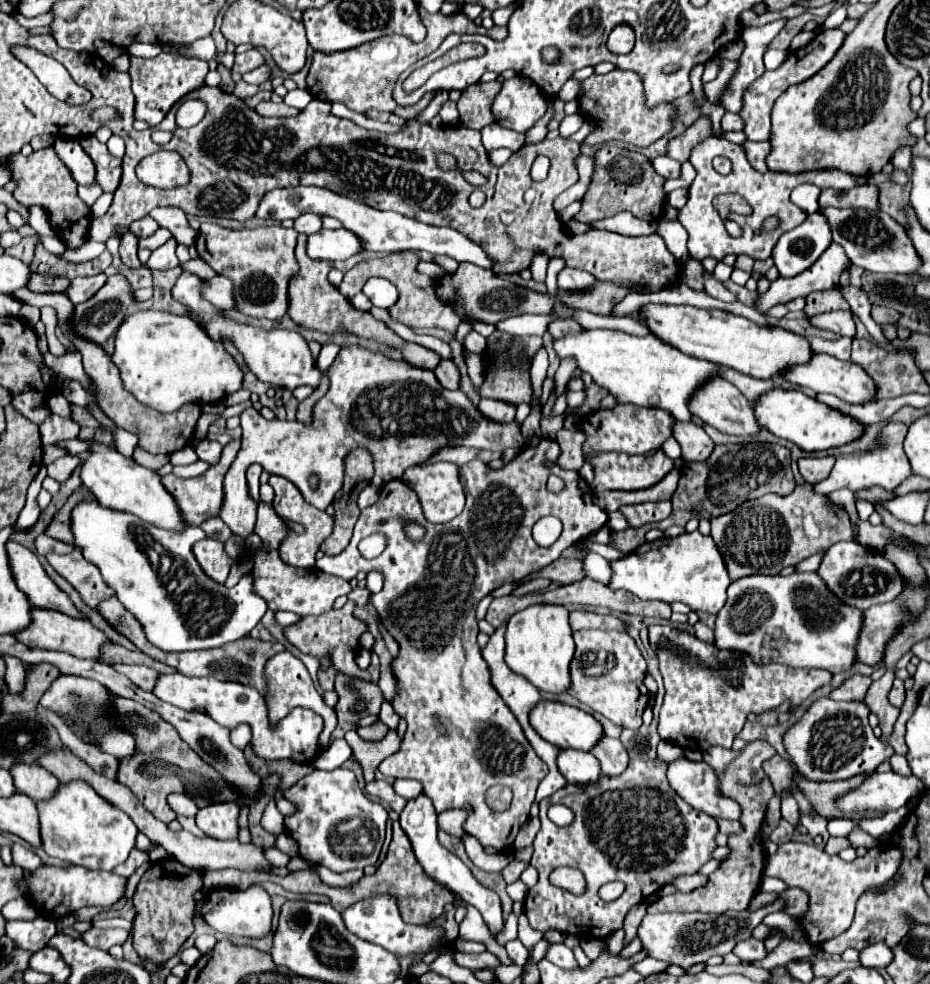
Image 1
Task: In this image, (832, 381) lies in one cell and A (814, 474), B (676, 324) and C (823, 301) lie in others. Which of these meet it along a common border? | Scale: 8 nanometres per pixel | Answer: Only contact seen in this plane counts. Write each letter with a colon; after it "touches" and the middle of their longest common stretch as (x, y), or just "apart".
A: apart
B: touches (798, 363)
C: apart

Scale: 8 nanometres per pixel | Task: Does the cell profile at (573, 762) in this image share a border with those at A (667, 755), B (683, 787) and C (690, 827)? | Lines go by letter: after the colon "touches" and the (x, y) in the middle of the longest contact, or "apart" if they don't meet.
A: apart
B: apart
C: touches (585, 786)

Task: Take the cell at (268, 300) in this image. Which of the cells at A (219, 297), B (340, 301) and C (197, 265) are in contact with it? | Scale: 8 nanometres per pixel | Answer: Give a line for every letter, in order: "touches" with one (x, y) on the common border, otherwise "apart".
A: touches (232, 287)
B: touches (293, 275)
C: touches (209, 265)

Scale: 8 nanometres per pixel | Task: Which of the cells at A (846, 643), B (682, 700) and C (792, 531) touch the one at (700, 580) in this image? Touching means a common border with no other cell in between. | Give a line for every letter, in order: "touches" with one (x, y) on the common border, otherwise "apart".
A: touches (725, 599)
B: apart
C: touches (722, 557)

